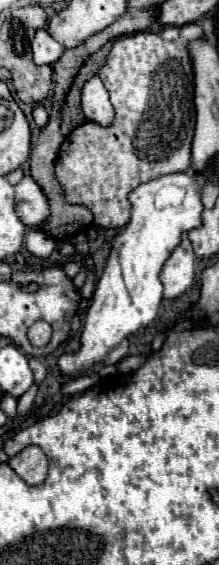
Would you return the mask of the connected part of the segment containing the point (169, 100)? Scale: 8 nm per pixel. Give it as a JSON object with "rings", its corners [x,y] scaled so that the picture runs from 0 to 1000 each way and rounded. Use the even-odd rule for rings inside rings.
{"rings":[[[639,55],[603,65],[530,69],[493,108],[457,119],[447,136],[502,165],[521,189],[521,218],[502,225],[393,214],[347,225],[283,253],[256,285],[256,317],[292,335],[292,352],[320,363],[384,363],[429,381],[429,398],[484,405],[557,405],[594,388],[584,342],[658,320],[849,303],[877,296],[877,246],[886,246],[886,143],[858,87],[840,90],[840,65],[749,73],[712,58]]]}

